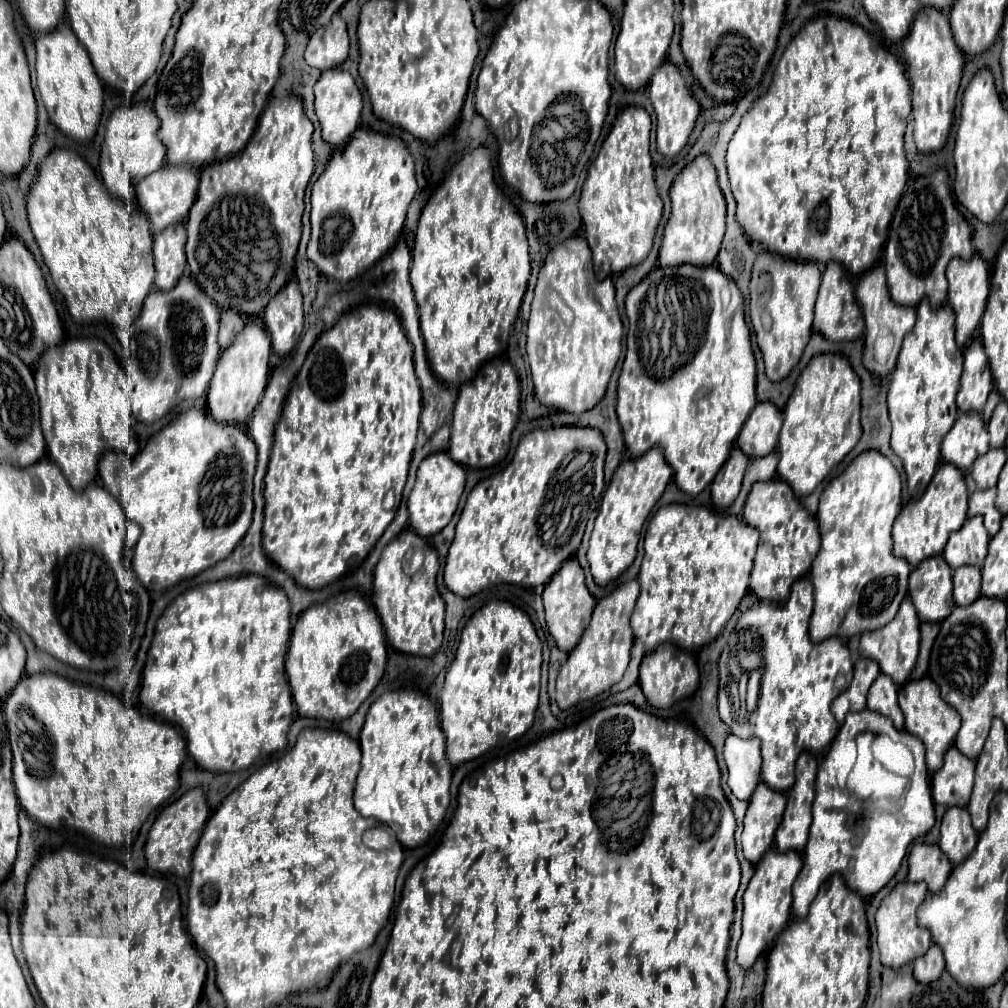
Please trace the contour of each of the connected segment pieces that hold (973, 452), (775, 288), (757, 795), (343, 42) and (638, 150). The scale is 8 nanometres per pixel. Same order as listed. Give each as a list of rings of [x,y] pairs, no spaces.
[[[960,414],[956,426],[944,436],[942,462],[954,464],[958,470],[966,472],[972,468],[972,462],[988,450],[990,438],[980,414],[972,414],[972,418]]]
[[[760,252],[750,280],[750,318],[756,330],[758,346],[764,356],[766,376],[772,382],[784,380],[800,362],[812,336],[816,294],[820,288],[820,268],[810,262],[790,262],[776,254]]]
[[[760,782],[750,798],[750,806],[744,818],[742,846],[748,862],[756,864],[764,856],[764,852],[772,848],[774,832],[782,822],[784,808],[786,796],[770,790],[764,782]]]
[[[336,14],[332,18],[328,30],[320,30],[320,34],[312,34],[308,48],[306,48],[306,62],[312,68],[318,70],[330,70],[338,68],[348,58],[348,32],[346,22]]]
[[[630,106],[622,114],[618,114],[610,134],[602,142],[598,156],[590,164],[588,178],[582,186],[580,214],[582,214],[582,222],[584,222],[586,240],[592,250],[592,258],[594,258],[594,270],[600,278],[608,276],[608,266],[614,276],[614,274],[624,272],[630,266],[640,264],[654,246],[656,228],[662,218],[662,200],[656,190],[654,166],[652,166],[652,158],[650,158],[650,128],[652,128],[650,114],[640,106]]]

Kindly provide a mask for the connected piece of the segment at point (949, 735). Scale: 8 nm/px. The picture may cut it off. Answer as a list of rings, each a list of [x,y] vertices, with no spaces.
[[[930,678],[912,680],[908,682],[908,686],[900,686],[898,700],[904,712],[904,728],[906,732],[918,736],[924,742],[926,766],[928,766],[928,772],[934,774],[944,764],[946,750],[954,744],[954,738],[960,730],[960,714],[940,698],[940,690]]]

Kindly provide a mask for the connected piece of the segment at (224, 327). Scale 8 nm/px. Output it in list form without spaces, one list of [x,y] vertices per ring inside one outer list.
[[[220,314],[220,334],[218,334],[218,344],[220,344],[220,348],[222,350],[226,350],[232,342],[234,342],[234,338],[236,338],[236,334],[240,332],[244,328],[244,322],[242,322],[242,318],[238,316],[238,314]]]

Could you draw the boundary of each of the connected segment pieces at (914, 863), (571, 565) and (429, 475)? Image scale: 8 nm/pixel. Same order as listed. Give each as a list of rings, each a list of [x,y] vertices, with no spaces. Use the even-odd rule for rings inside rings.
[[[916,844],[908,858],[908,880],[926,882],[932,894],[940,892],[952,872],[950,860],[940,852],[938,846]]]
[[[570,558],[568,562],[564,562],[564,566],[552,576],[550,584],[546,584],[546,588],[544,588],[542,598],[544,598],[548,632],[552,634],[552,638],[556,640],[556,646],[560,650],[570,652],[580,642],[584,630],[588,628],[592,610],[596,606],[596,600],[592,598],[592,594],[586,588],[584,570],[580,568],[580,564],[578,564],[576,558]]]
[[[436,452],[436,454],[430,454],[428,458],[424,458],[418,468],[416,484],[408,498],[410,528],[422,538],[430,538],[430,536],[438,534],[452,520],[452,516],[458,508],[460,496],[464,492],[464,482],[466,482],[466,468],[456,466],[456,462],[452,462],[452,458],[448,458],[448,452]]]

